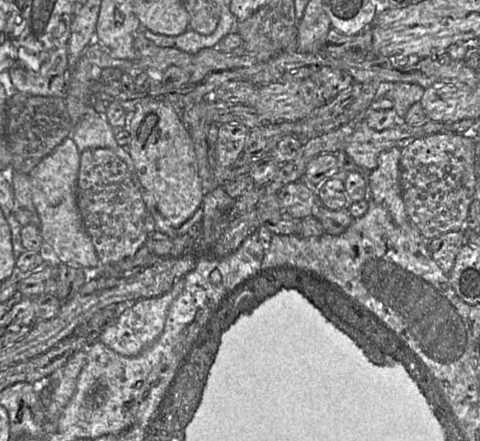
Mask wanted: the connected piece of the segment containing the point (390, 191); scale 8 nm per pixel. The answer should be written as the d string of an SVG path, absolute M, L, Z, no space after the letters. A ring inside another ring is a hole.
M401 148L382 151L377 167L368 175L368 196L387 209L393 221L402 225L409 222L400 183Z

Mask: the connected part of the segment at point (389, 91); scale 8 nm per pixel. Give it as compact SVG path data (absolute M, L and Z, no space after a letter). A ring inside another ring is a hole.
M381 82L377 90L377 98L384 95L394 103L395 110L399 116L399 121L402 121L408 109L415 103L421 100L425 88L418 84L410 82Z

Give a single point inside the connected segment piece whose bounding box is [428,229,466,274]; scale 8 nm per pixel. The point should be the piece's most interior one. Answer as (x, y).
(444, 248)

